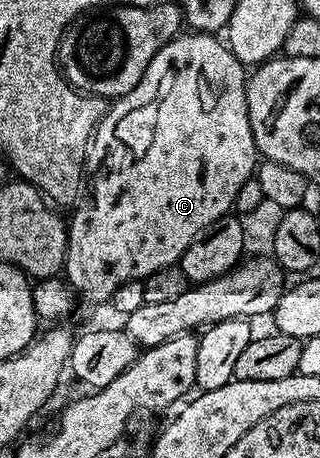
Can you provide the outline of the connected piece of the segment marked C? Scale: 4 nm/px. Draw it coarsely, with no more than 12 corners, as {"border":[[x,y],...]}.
{"border":[[183,32],[110,103],[65,281],[176,265],[257,169],[243,63]]}

